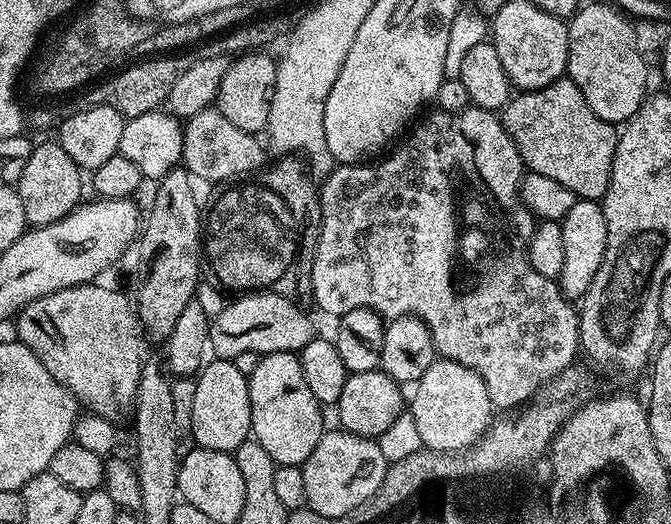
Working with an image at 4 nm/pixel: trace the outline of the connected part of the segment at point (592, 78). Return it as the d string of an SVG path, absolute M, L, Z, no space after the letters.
M588 4L576 9L567 21L568 25L568 71L567 79L582 90L582 98L586 98L586 106L598 118L613 126L623 125L631 120L646 99L644 92L644 60L636 49L636 32L632 29L633 21L617 7L610 4Z

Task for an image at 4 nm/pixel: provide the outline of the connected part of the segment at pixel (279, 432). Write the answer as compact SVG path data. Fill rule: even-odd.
M269 352L261 355L254 374L248 377L250 390L251 435L277 464L302 466L318 446L326 431L322 406L306 386L300 358L294 352Z

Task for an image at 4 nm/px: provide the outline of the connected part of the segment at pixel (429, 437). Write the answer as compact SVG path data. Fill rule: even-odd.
M433 359L414 391L410 419L418 426L421 445L430 452L464 452L482 439L494 420L492 400L480 376L453 360Z

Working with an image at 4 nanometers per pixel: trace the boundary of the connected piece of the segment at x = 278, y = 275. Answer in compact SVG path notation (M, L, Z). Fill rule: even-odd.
M240 182L228 186L224 193L212 204L212 209L206 212L206 223L202 228L202 252L212 267L215 283L221 289L233 288L233 293L247 294L268 290L281 280L289 271L292 259L296 256L296 221L297 217L287 208L286 202L273 190L265 188L260 182Z

